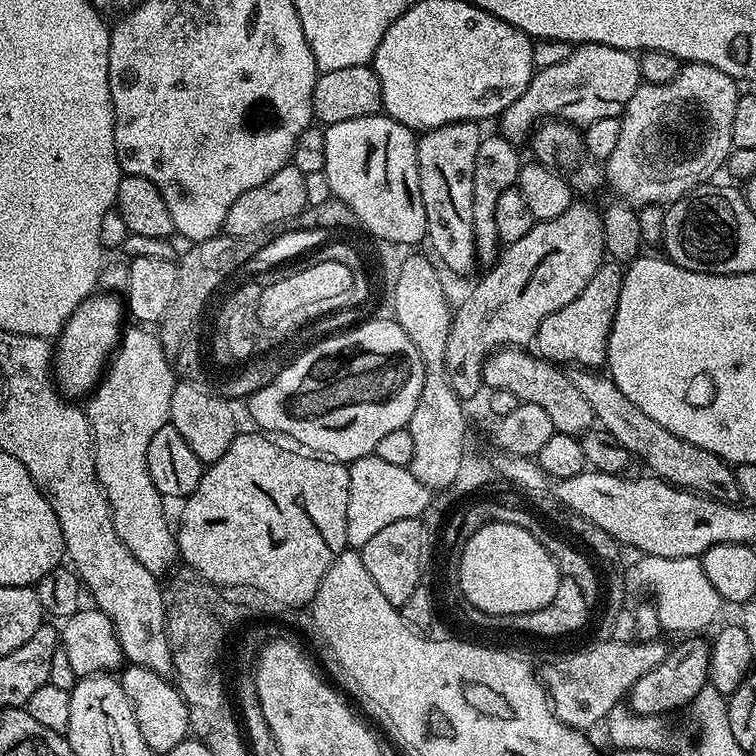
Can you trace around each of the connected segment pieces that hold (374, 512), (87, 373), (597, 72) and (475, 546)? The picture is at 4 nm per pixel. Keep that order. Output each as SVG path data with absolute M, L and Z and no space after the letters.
M374 454L351 461L347 470L346 534L349 545L356 550L366 546L366 542L370 542L370 538L385 526L402 522L402 518L420 518L434 497L433 489L414 478L411 467L382 462L382 458Z
M93 294L84 299L82 306L78 306L74 314L70 314L66 326L54 344L54 379L61 393L68 398L80 398L76 396L82 395L83 392L91 393L100 383L125 327L125 305L121 301L119 304L112 297L115 295L100 295Z
M582 44L573 47L570 58L566 62L558 62L558 66L546 66L533 75L530 86L502 115L498 118L499 131L513 142L527 141L530 133L541 122L549 118L559 118L569 124L587 126L598 122L598 118L623 117L630 98L640 89L640 61L635 55L621 48L605 44Z
M487 524L465 544L460 555L460 590L463 599L490 615L514 615L542 610L558 594L560 568L552 554L522 526Z

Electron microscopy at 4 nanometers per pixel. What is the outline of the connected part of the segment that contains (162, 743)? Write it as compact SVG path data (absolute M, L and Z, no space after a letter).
M134 664L125 667L118 679L126 698L132 704L138 730L142 730L142 738L146 738L146 746L150 746L152 753L167 754L174 750L174 746L178 746L178 742L189 739L188 707L180 689L169 677L160 676L154 670Z

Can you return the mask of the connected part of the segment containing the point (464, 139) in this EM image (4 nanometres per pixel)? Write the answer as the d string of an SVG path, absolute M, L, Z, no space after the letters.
M463 120L462 122L454 122L446 126L438 126L430 128L423 133L416 142L416 157L418 158L418 186L422 190L422 206L426 210L426 218L428 219L428 234L426 237L427 243L432 243L434 251L440 255L439 263L449 268L452 272L457 272L458 275L464 276L467 272L472 272L478 268L476 259L476 243L474 242L474 158L478 154L478 146L482 139L481 125L471 120Z

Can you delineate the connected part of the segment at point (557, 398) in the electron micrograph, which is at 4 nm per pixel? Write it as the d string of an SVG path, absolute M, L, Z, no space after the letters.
M504 346L493 352L484 363L483 387L488 390L510 390L510 394L517 396L521 402L546 410L555 431L574 437L589 431L594 424L591 404L582 398L574 382L570 382L568 372L559 372L553 361L537 358L529 352L520 346Z

